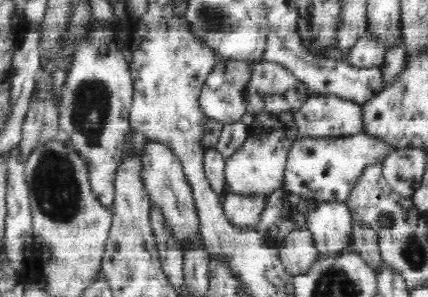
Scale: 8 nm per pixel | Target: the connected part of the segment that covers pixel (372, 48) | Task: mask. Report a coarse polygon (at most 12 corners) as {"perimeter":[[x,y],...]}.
{"perimeter":[[367,31],[347,53],[358,68],[384,64],[387,47]]}

